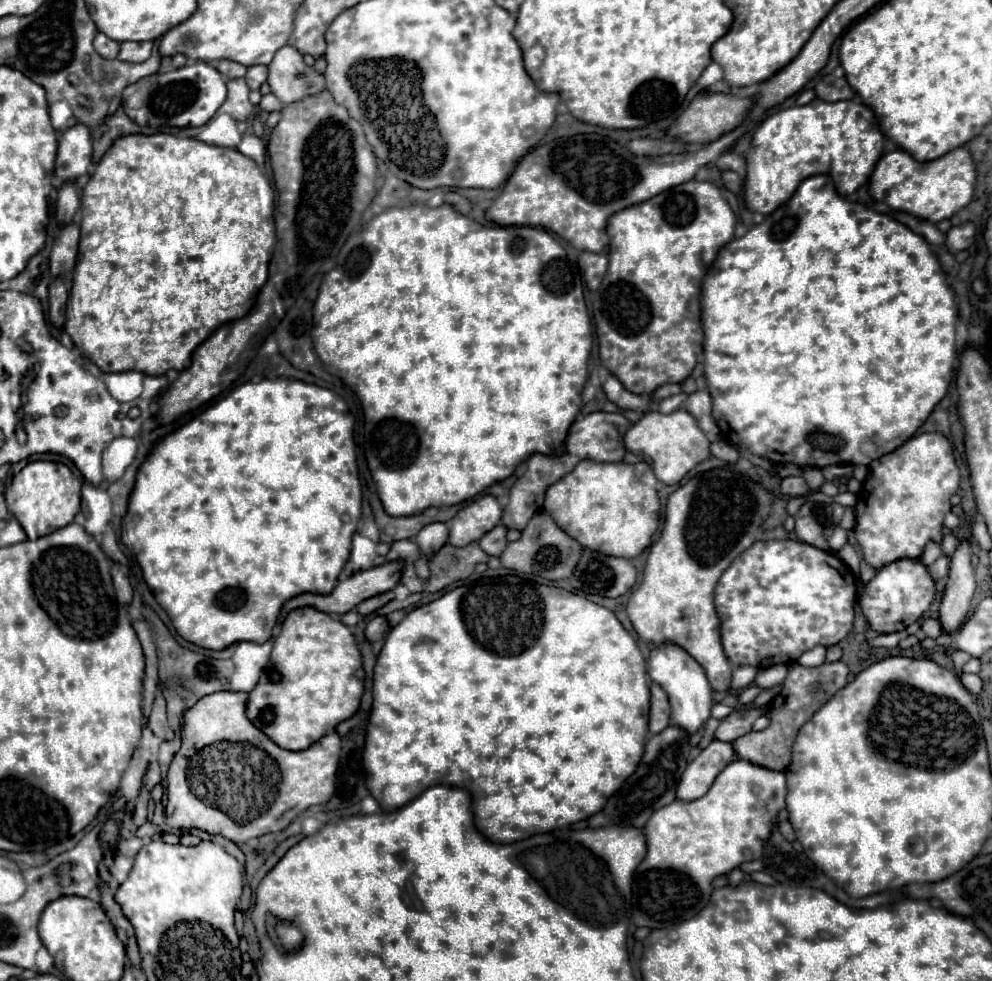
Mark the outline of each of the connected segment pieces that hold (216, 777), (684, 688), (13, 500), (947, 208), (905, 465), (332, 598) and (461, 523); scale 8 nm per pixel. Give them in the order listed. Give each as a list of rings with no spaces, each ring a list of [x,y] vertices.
[[[220,691],[198,699],[196,705],[186,711],[182,747],[174,755],[166,787],[166,823],[172,829],[196,827],[210,835],[222,835],[234,843],[246,843],[266,833],[286,829],[302,811],[326,803],[332,797],[328,789],[336,781],[336,761],[342,747],[340,735],[332,731],[304,751],[286,751],[250,723],[246,717],[246,701],[248,693]]]
[[[674,643],[654,645],[648,659],[648,675],[668,693],[674,725],[686,729],[688,733],[696,733],[708,721],[712,709],[712,687],[700,663],[696,663],[696,659],[692,659],[692,655],[688,655],[682,647],[676,647]]]
[[[32,461],[18,475],[14,475],[4,495],[8,511],[18,519],[28,539],[34,541],[72,523],[74,515],[80,511],[80,489],[82,481],[64,463]]]
[[[958,147],[948,155],[928,163],[920,163],[906,151],[898,149],[882,155],[878,161],[870,179],[870,193],[874,199],[886,201],[892,209],[904,209],[916,217],[938,223],[942,219],[950,219],[972,201],[974,185],[976,167],[972,153],[966,147]]]
[[[922,433],[908,439],[896,451],[876,459],[870,463],[870,473],[860,491],[860,499],[856,503],[856,541],[862,547],[864,559],[874,569],[880,569],[898,559],[918,559],[922,555],[928,539],[942,541],[942,521],[950,511],[950,497],[958,491],[960,473],[952,455],[950,441],[940,433]]]
[[[390,561],[390,563],[392,563],[392,565],[378,565],[378,567],[372,567],[372,569],[358,571],[358,573],[354,573],[354,575],[350,575],[346,581],[340,581],[340,583],[334,587],[334,591],[332,591],[330,595],[304,593],[304,595],[296,595],[296,597],[292,597],[290,601],[284,603],[284,607],[282,607],[282,615],[280,615],[280,621],[282,621],[292,609],[308,607],[308,605],[312,605],[314,609],[324,611],[324,613],[338,613],[338,615],[342,615],[342,613],[352,611],[352,609],[354,609],[358,603],[362,603],[364,599],[370,599],[370,597],[374,597],[374,595],[380,595],[380,593],[384,593],[384,591],[394,589],[394,587],[398,585],[398,581],[400,581],[400,575],[402,575],[402,567],[404,567],[404,563],[400,563],[400,561]]]
[[[484,495],[468,505],[464,505],[452,519],[450,519],[450,539],[448,543],[456,547],[464,547],[472,541],[482,539],[490,529],[500,523],[502,507],[496,497]]]

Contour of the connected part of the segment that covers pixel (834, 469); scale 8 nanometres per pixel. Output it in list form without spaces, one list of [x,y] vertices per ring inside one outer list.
[[[828,465],[822,469],[822,475],[826,481],[832,481],[836,477],[850,477],[852,475],[852,465]]]

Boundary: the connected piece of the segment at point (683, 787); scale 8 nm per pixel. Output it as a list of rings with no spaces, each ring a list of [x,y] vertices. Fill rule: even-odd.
[[[712,741],[708,747],[700,751],[700,755],[686,767],[676,797],[682,801],[700,799],[710,785],[714,783],[716,775],[732,761],[734,749],[730,743]]]

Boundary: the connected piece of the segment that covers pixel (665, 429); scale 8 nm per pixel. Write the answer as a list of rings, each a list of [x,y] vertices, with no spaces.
[[[656,409],[646,411],[626,433],[624,433],[624,445],[628,451],[636,453],[642,461],[646,461],[658,481],[666,485],[676,485],[680,479],[700,461],[704,461],[710,455],[710,443],[704,437],[704,433],[698,427],[698,421],[692,413],[686,409],[676,409],[668,415],[662,415]]]

